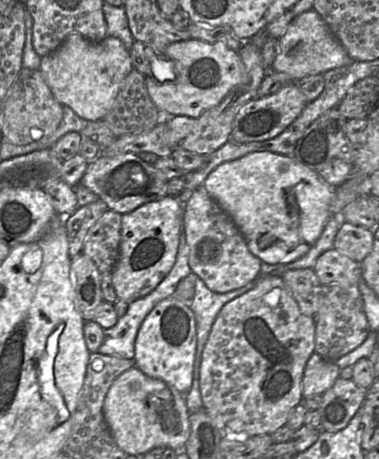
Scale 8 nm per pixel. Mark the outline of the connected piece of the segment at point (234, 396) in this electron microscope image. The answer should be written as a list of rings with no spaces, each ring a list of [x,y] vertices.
[[[280,275],[259,276],[251,290],[222,307],[204,346],[199,370],[202,409],[210,416],[222,439],[271,435],[287,423],[290,413],[303,398],[302,378],[315,349],[315,331],[315,318],[299,310]]]

